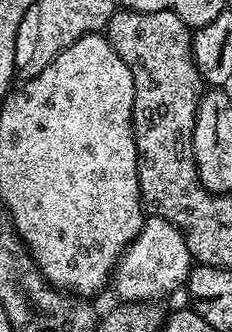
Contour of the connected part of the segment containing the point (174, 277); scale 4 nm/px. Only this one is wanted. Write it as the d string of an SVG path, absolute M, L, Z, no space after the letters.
M152 214L145 219L144 227L140 233L134 237L132 243L128 245L126 251L120 256L120 261L116 263L116 271L114 273L114 284L116 280L116 292L124 302L156 302L167 292L172 292L176 287L183 285L188 279L188 273L192 271L194 261L190 250L186 246L186 238L182 238L172 223L166 218Z

